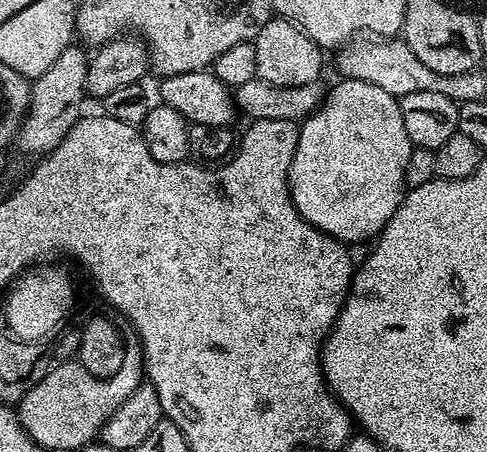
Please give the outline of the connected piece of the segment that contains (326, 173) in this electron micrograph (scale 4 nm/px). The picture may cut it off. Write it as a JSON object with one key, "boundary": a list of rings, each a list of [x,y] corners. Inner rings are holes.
{"boundary":[[[346,78],[340,79],[339,82],[340,84],[332,92],[330,89],[326,93],[323,103],[319,105],[319,110],[312,112],[306,120],[299,124],[297,150],[291,156],[287,185],[291,191],[291,201],[295,211],[301,214],[301,218],[305,218],[305,222],[309,222],[317,230],[321,230],[335,240],[341,240],[348,246],[354,246],[354,244],[361,243],[362,240],[374,241],[389,222],[389,218],[393,218],[393,214],[401,206],[405,195],[405,162],[409,162],[409,154],[413,145],[409,134],[405,134],[405,122],[401,119],[401,106],[396,96],[381,90],[381,86],[374,85],[373,82]]]}

